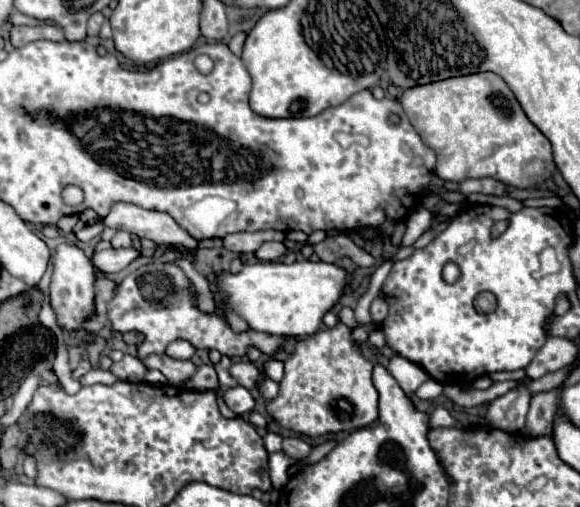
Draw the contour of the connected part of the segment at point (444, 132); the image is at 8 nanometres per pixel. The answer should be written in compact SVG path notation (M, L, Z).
M491 71L485 73L471 73L465 77L451 77L445 81L435 81L433 85L417 85L413 89L405 89L401 95L401 105L419 131L423 141L435 149L437 153L437 177L445 181L463 181L463 179L479 179L479 177L493 177L503 181L511 187L533 187L549 179L555 171L551 143L547 137L527 119L519 101L515 99L509 85Z

